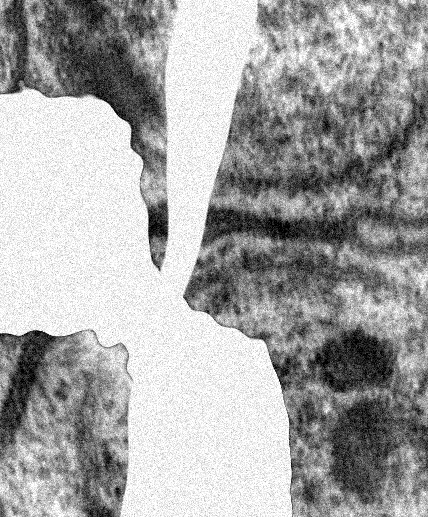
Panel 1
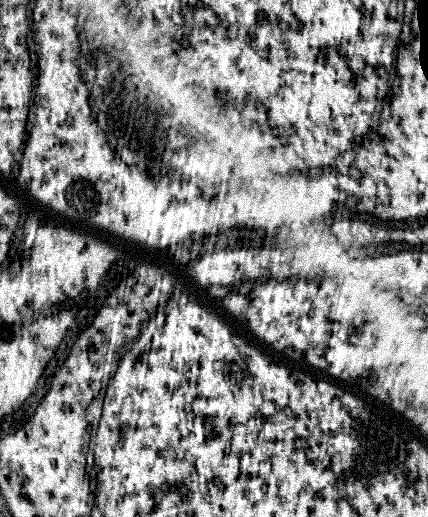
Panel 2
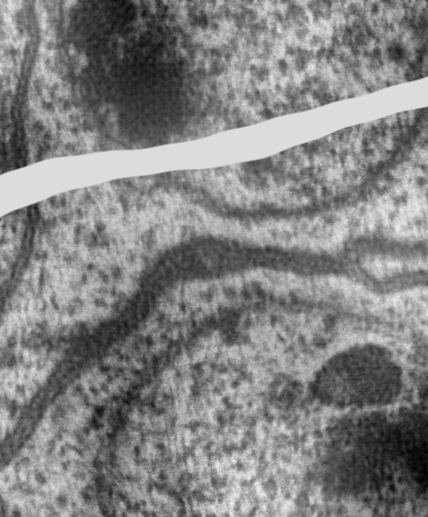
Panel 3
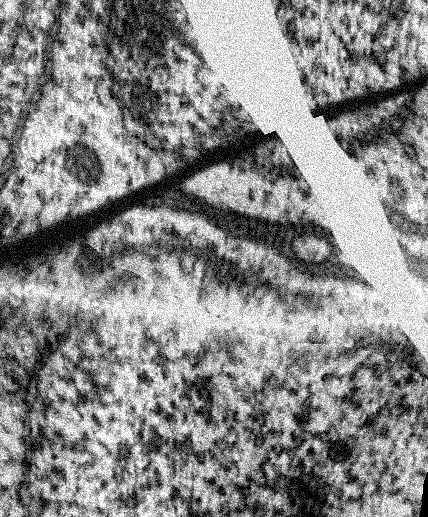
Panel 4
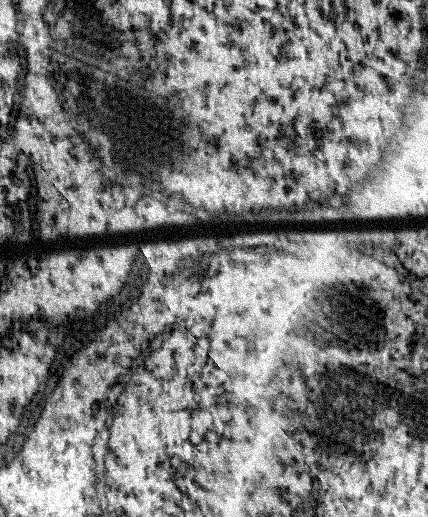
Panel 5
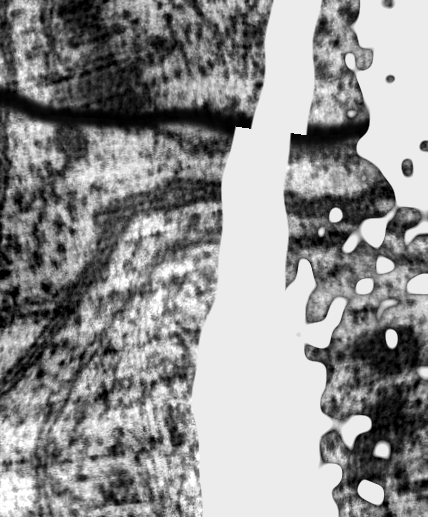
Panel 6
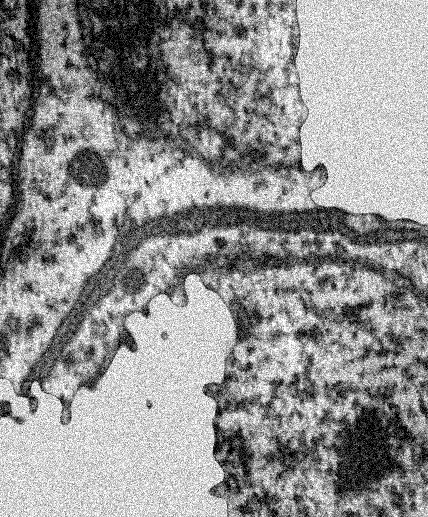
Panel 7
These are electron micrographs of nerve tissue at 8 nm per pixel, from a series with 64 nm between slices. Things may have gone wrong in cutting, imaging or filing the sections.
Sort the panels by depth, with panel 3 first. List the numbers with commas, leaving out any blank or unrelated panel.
3, 5, 1, 6, 2, 7, 4

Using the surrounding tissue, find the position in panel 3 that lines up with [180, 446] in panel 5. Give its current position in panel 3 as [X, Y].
[183, 460]

